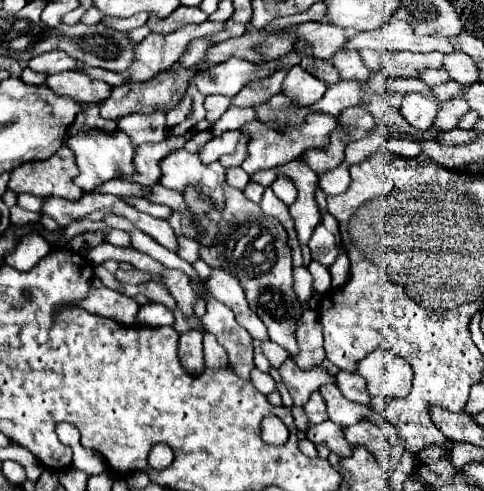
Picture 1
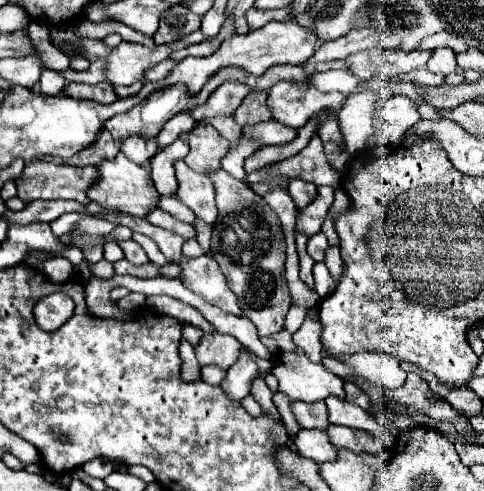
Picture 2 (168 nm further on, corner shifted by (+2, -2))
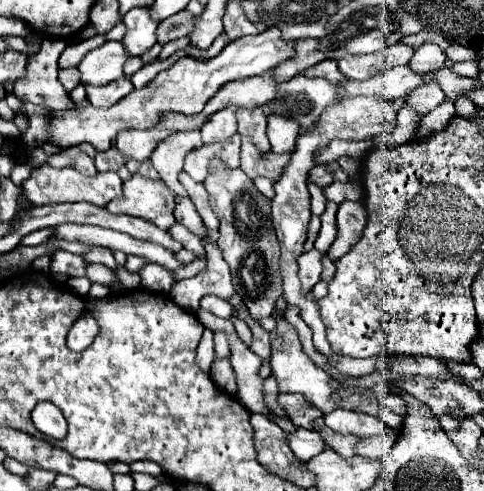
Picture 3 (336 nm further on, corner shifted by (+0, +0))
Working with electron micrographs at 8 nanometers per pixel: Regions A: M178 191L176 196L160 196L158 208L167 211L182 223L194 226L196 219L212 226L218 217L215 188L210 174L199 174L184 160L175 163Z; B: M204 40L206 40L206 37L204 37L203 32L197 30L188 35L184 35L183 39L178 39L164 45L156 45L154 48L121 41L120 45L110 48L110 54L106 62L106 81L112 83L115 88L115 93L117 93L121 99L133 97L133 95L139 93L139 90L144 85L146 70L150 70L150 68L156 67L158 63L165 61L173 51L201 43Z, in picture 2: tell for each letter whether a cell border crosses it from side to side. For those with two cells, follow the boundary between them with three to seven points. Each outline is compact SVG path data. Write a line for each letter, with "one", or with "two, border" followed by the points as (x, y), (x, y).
A: two, border (176, 196), (186, 206), (197, 217)
B: two, border (143, 81), (138, 79), (129, 84), (114, 86)

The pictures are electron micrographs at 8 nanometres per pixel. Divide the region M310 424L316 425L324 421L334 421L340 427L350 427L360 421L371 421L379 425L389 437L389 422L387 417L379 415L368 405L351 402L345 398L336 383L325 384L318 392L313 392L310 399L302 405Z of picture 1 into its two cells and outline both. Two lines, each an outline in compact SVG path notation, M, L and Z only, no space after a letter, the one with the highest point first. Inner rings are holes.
M336 383L322 385L318 393L323 396L326 403L329 420L334 421L340 427L347 428L354 423L367 420L379 425L381 430L389 437L387 417L379 415L375 409L371 409L368 405L349 401L341 394Z
M313 392L310 399L302 407L305 408L306 417L308 417L312 425L329 420L326 403L323 396L318 392Z

